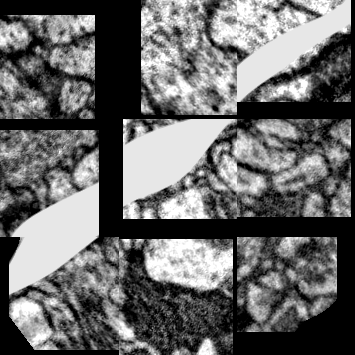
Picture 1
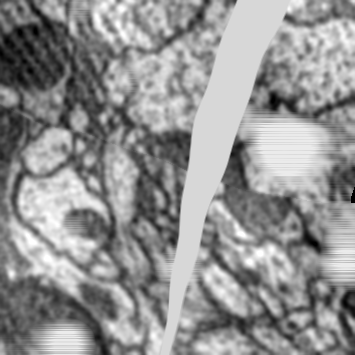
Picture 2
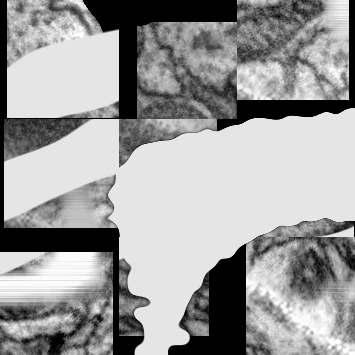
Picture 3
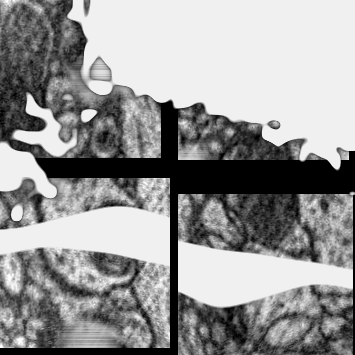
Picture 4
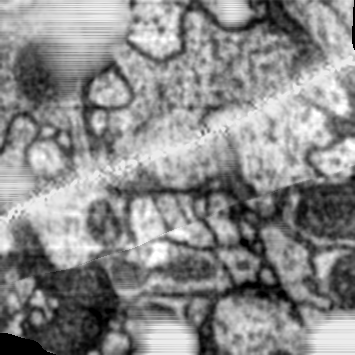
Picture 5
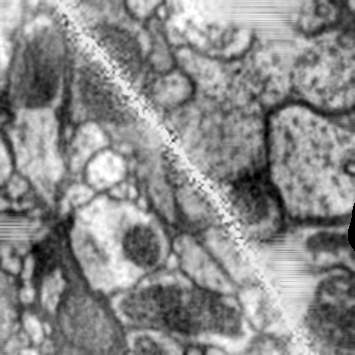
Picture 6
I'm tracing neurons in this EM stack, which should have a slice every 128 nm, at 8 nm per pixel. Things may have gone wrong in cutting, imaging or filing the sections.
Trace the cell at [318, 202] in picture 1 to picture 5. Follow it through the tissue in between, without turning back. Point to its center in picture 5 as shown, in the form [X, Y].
[201, 305]

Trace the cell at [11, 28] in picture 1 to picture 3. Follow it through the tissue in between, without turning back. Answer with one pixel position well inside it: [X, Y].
[154, 68]

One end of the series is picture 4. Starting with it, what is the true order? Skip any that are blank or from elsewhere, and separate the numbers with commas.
4, 2, 3, 6, 5, 1

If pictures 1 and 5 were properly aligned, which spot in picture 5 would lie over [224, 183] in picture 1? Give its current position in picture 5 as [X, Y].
[127, 215]

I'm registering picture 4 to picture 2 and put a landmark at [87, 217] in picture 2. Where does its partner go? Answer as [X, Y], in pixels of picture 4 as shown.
[122, 262]

